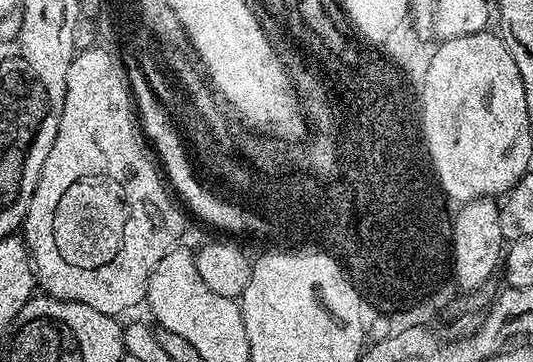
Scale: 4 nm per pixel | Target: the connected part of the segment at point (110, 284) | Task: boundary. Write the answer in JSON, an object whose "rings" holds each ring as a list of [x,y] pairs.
{"rings":[[[91,47],[85,52],[76,53],[67,70],[67,90],[63,102],[63,114],[59,118],[59,126],[55,134],[55,142],[51,146],[51,154],[47,154],[47,162],[43,162],[43,170],[39,174],[35,194],[27,206],[23,225],[23,239],[29,247],[29,255],[35,269],[36,287],[44,295],[54,296],[57,300],[79,302],[91,306],[91,310],[99,310],[99,314],[107,314],[114,318],[120,317],[122,315],[120,312],[125,312],[128,308],[135,307],[140,300],[142,303],[146,299],[149,279],[155,266],[159,266],[159,262],[172,248],[176,248],[182,243],[181,235],[185,232],[184,215],[186,216],[186,213],[182,211],[178,201],[171,195],[166,177],[159,167],[159,161],[141,130],[141,121],[135,111],[133,93],[130,91],[129,77],[125,74],[124,65],[120,59],[111,57],[107,51],[101,48]]]}

